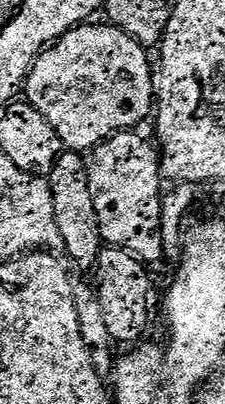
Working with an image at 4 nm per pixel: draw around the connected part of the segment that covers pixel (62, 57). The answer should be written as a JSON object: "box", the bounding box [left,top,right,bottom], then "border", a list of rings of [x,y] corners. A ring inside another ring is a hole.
{"box":[25,26,153,153],"border":[[[77,26],[44,49],[32,65],[25,84],[26,102],[40,111],[53,129],[57,129],[57,137],[61,137],[68,152],[90,153],[104,139],[138,128],[138,123],[153,111],[153,67],[151,71],[148,48],[116,27],[91,26]]]}

